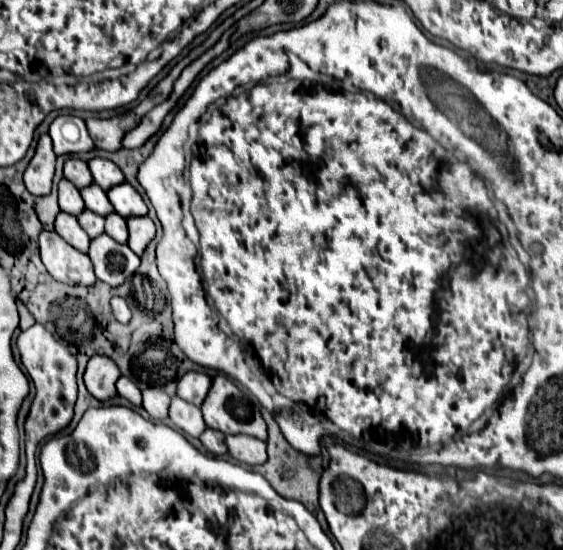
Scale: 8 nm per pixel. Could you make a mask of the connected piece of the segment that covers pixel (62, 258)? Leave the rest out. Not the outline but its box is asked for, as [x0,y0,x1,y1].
[40,231,96,285]

